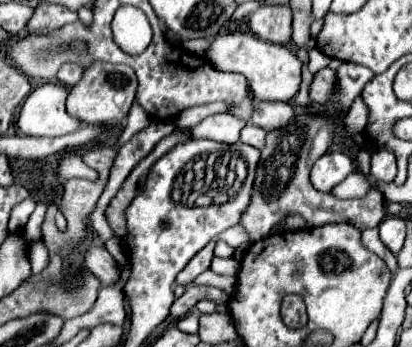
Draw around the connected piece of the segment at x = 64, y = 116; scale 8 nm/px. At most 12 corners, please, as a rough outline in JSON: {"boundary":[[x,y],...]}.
{"boundary":[[36,87],[24,101],[24,135],[60,137],[80,127],[64,109],[68,89]]}

